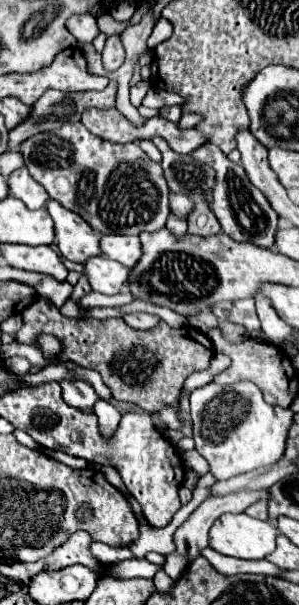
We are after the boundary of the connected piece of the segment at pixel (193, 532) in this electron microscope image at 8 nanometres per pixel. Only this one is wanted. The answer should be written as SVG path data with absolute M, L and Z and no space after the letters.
M267 489L263 491L239 491L223 497L209 497L205 499L189 519L175 531L173 543L175 551L187 559L187 563L195 561L201 555L201 549L209 547L209 527L213 521L227 511L243 513L253 501L267 501Z

